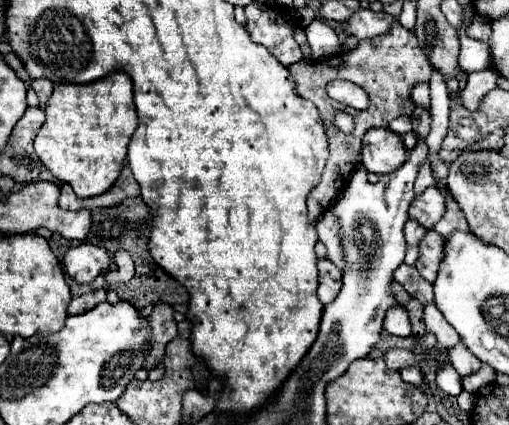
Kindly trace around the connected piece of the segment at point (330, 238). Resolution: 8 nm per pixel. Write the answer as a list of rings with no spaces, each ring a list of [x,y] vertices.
[[[328,211],[326,215],[320,217],[320,221],[316,223],[318,227],[318,235],[320,235],[320,241],[326,245],[328,249],[328,255],[330,255],[330,261],[344,261],[344,251],[342,251],[342,245],[340,245],[340,235],[338,235],[338,221],[336,217]]]

